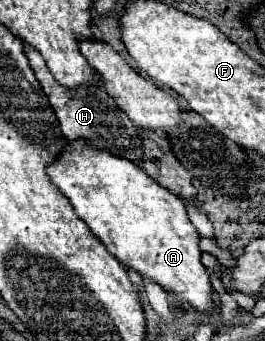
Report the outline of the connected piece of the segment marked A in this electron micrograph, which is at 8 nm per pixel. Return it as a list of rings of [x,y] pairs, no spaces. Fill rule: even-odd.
[[[76,141],[64,149],[62,159],[48,167],[48,175],[52,183],[70,199],[78,217],[90,227],[90,231],[104,243],[104,247],[124,265],[138,271],[152,283],[158,283],[168,293],[186,301],[196,313],[210,317],[214,313],[212,303],[212,281],[210,271],[202,263],[202,249],[198,247],[200,235],[192,221],[188,219],[186,205],[172,195],[168,189],[160,187],[154,179],[150,179],[140,167],[120,159],[116,155],[108,155],[108,151],[100,151],[92,147],[92,143]]]

